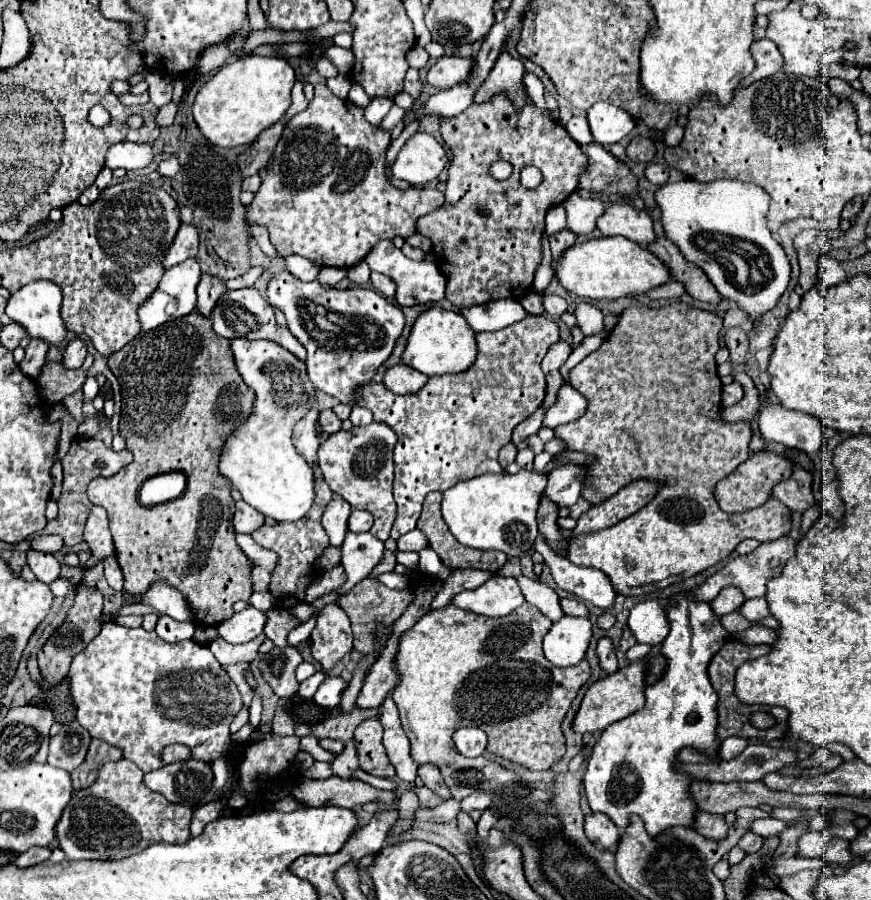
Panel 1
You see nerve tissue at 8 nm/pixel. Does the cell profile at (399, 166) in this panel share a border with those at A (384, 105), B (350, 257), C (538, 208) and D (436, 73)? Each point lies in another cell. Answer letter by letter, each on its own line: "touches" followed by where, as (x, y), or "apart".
A: apart
B: touches (417, 186)
C: touches (447, 151)
D: apart

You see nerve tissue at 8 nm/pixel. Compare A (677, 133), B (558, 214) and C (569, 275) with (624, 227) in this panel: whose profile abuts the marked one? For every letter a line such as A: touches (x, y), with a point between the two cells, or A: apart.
A: apart
B: apart
C: touches (625, 237)

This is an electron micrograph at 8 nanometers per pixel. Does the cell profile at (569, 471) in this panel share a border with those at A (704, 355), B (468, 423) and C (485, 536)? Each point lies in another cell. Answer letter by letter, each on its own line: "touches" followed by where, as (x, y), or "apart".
A: touches (585, 481)
B: apart
C: touches (546, 483)

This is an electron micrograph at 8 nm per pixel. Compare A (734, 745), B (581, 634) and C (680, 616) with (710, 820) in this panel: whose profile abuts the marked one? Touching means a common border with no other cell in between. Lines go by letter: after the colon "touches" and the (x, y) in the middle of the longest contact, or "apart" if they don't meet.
A: apart
B: apart
C: touches (694, 819)

